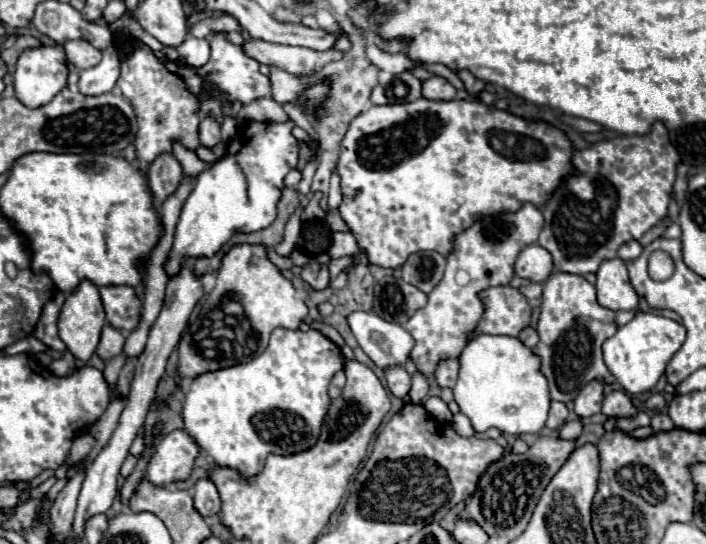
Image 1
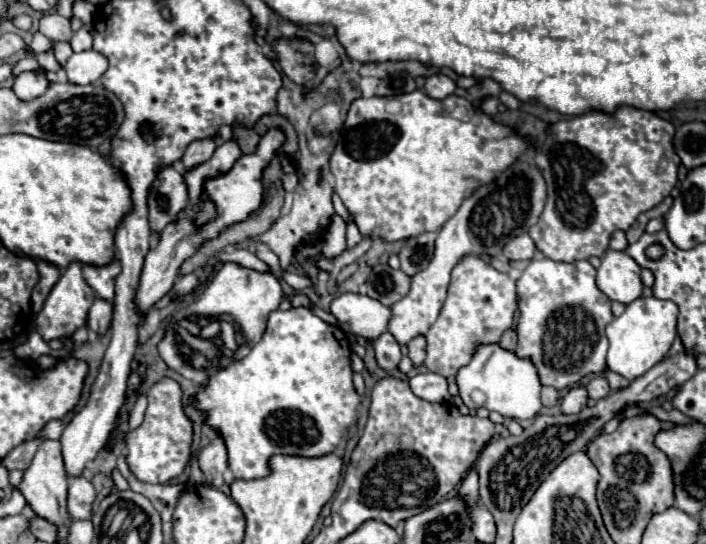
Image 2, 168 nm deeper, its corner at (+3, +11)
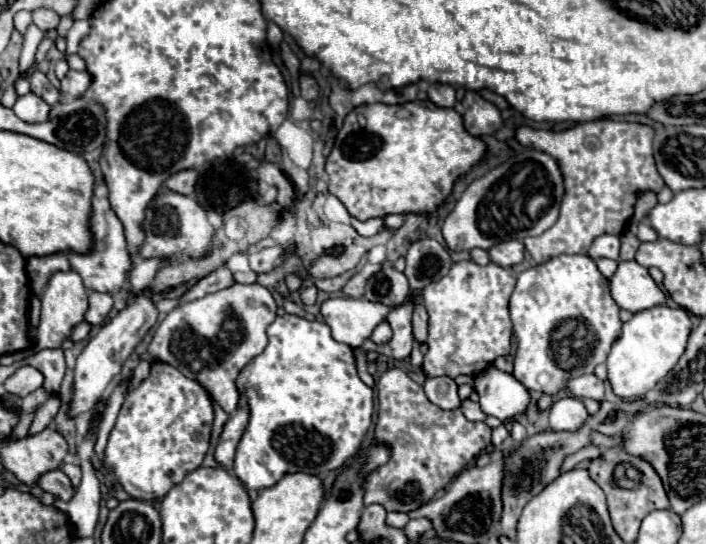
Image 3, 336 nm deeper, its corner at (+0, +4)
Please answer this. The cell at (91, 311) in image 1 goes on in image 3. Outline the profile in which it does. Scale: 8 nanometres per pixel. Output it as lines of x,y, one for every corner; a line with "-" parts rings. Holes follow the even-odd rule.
65,271
65,273
55,273
49,277
43,297
41,297
41,323
35,329
35,351
41,349
55,349
61,347
65,339
69,339
71,329
83,321
83,315
87,311
87,289
83,287
83,281
75,271

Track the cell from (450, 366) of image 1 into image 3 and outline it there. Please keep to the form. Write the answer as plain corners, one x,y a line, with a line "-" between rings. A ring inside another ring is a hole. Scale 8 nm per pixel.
459,261
451,271
423,289
423,303
429,313
429,351
423,371
427,377
479,375
501,355
511,351
513,325
509,317
509,297
515,289
515,277
501,265
485,267
473,261

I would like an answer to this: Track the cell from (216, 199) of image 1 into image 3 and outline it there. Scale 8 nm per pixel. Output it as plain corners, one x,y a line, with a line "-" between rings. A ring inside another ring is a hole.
149,293
137,295
129,301
129,305
117,313
109,323
101,327
101,331
87,343
83,353
77,357
77,367
75,367
75,381
73,381
73,395
69,403
69,417
77,417
79,413
91,411
99,399
107,393
109,383
121,373
123,363
135,349
135,345
143,339
143,335
155,325
157,321
157,309
149,297

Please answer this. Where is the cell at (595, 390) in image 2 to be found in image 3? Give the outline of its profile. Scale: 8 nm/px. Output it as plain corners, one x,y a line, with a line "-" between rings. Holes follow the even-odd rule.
579,375
579,377
569,377
567,379
567,389
573,393
577,399
597,399
603,401
603,381
599,381
595,375

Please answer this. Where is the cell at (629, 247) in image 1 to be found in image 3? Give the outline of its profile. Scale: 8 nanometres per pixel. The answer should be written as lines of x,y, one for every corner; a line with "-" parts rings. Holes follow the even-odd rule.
599,235
591,249
589,249
589,255
593,259
599,259
599,257
607,257
607,259
619,259
619,237
617,235

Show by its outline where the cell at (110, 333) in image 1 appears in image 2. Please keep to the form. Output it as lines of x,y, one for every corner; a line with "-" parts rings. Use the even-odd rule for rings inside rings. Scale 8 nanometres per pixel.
96,300
88,312
88,328
96,334
106,334
112,322
112,304
106,300

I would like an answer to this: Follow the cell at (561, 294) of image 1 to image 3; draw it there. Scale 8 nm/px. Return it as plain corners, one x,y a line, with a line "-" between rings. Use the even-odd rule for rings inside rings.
557,255
541,265
529,267
527,271
519,273
517,287
509,301
509,309
517,337
513,377
523,383
529,391
553,395
559,389
565,389
563,383
571,375
593,373
595,365
605,363
611,345
621,337
621,309
611,297
609,279
601,275
589,255

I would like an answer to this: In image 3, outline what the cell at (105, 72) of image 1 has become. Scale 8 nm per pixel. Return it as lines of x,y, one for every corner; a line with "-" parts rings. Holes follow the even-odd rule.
69,71
61,79
61,93
69,95
69,97
81,97
89,85
91,85
91,75
87,75
87,71
85,73

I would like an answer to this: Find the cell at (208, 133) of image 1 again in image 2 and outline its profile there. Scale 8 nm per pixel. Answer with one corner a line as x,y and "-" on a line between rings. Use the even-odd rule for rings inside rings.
204,138
204,140
192,142
192,144
186,148
186,154
184,154
184,158
182,158
184,170
194,168
194,166
206,162
206,160
214,154
214,148
216,148
216,138

